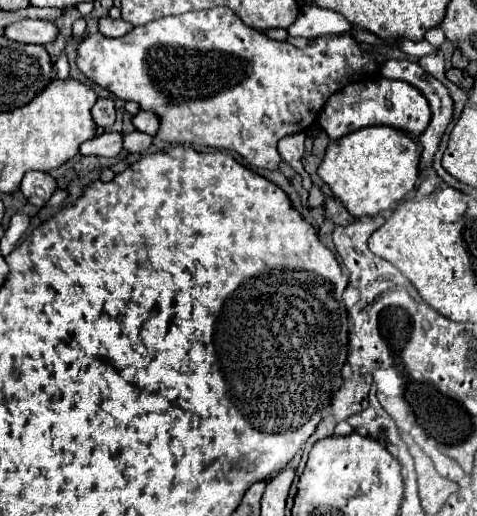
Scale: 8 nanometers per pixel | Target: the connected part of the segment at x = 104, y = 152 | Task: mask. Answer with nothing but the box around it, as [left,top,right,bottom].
[81,133,123,157]

